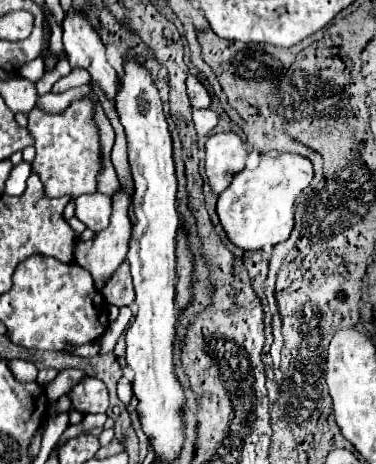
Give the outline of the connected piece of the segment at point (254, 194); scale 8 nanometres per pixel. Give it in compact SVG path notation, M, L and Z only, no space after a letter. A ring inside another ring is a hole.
M296 154L264 156L258 166L244 168L218 196L216 214L228 240L240 250L262 250L284 242L294 226L294 200L314 176L310 160Z

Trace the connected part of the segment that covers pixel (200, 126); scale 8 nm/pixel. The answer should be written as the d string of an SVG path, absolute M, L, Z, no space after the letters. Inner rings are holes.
M194 110L192 112L192 120L194 120L194 128L196 134L200 138L204 138L216 124L218 124L218 116L212 110Z

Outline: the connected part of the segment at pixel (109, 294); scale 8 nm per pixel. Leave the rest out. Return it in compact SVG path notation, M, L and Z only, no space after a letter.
M128 262L120 264L118 272L114 272L112 280L102 288L102 294L108 304L114 306L124 306L134 302L134 288L132 288L132 276L130 276L130 266Z

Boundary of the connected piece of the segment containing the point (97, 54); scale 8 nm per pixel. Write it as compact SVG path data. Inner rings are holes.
M66 16L64 24L64 52L74 68L86 68L90 72L90 84L98 84L104 96L114 102L118 94L118 74L106 60L104 44L94 32L86 16Z

